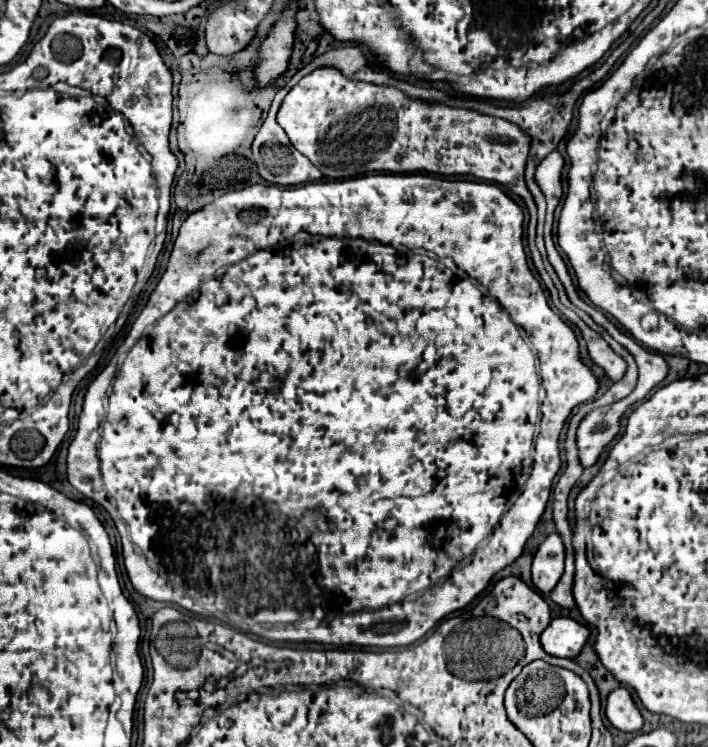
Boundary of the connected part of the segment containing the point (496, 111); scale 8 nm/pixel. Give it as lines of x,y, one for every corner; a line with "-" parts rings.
623,45
623,47
617,47
609,57
607,57
607,61
597,69
597,71
593,71
591,75
587,75
585,79
581,79
579,83
575,83
565,95
561,95
561,97
549,97
549,99
533,99
533,101
529,101
529,103
525,103
525,105
521,105
521,107
499,107
499,105
493,105
493,103
487,103
487,101
483,101
483,99
477,99
477,101
473,101
473,99
469,99
469,103
465,105
467,109
473,109
473,111
481,111
483,115
493,115
493,117
501,117
501,119
507,119
507,121
511,121
511,123
515,123
515,125
519,125
525,133
529,133
529,137
531,137
531,151
529,151
529,161
527,161
527,169
525,169
525,183
527,183
527,187
529,187
529,191
531,191
531,195
533,195
533,199
535,199
535,203
537,203
537,207
539,207
539,219
543,219
545,217
545,197
543,197
543,193
539,191
539,187
535,185
535,181
533,181
533,171
535,171
535,157
537,157
537,161
541,161
541,159
545,159
555,147
557,147
557,143
565,137
565,133
567,133
567,127
569,127
569,123
571,123
571,119
573,119
573,107
575,107
575,103
577,103
577,99
589,89
589,87
593,87
597,81
601,81
607,73
609,73
609,69
615,65
615,61
623,55
623,51
625,51
627,47

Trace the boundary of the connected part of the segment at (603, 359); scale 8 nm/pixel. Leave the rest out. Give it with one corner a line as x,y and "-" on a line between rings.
543,281
545,285
547,285
547,289
549,289
549,293
551,293
551,299
553,299
553,303
555,303
555,307
571,321
571,323
575,323
579,329
581,329
581,335
583,335
583,339
585,339
585,343
587,343
587,353
589,353
589,359
597,365
597,367
601,367
603,371
605,371
605,375
611,379
611,381
619,381
621,377
623,377
623,373
625,373
625,361
603,341
603,337
599,335
599,333
595,333
595,331
591,331
575,313
571,313
571,309
567,309
567,307
563,307
561,303
559,303
559,297
557,297
557,289
553,287
553,283
551,281

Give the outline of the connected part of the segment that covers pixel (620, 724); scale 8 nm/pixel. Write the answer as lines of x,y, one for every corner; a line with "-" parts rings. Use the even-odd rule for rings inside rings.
617,687
609,693
605,715
619,731
639,731
643,725
643,717
625,687

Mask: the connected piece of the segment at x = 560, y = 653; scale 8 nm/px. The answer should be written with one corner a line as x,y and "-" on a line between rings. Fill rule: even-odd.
555,617
541,633
541,645
545,653
555,657
575,659
589,637
589,629
575,619

